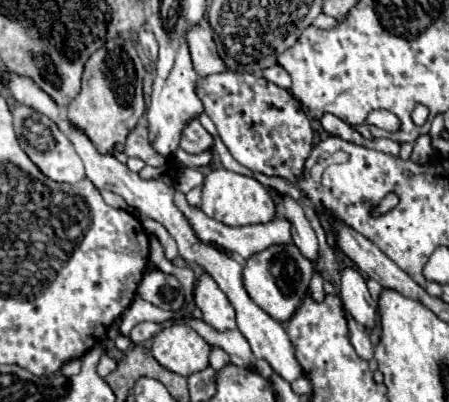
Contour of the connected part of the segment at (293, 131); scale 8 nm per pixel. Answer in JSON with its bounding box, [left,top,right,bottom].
[196,70,314,186]

